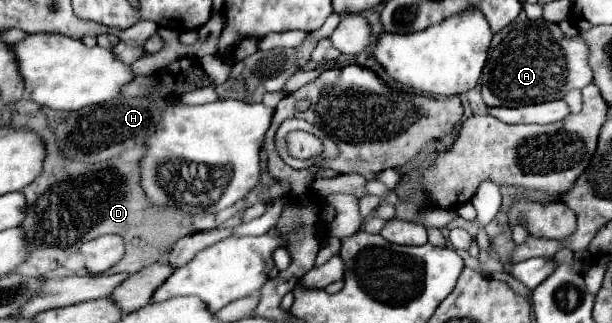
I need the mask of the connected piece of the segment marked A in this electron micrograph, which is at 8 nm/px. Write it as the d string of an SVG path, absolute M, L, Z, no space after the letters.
M521 22L515 24L501 44L491 52L481 80L483 100L491 108L519 108L551 102L593 82L589 46L583 38L565 38L559 26L553 22Z

